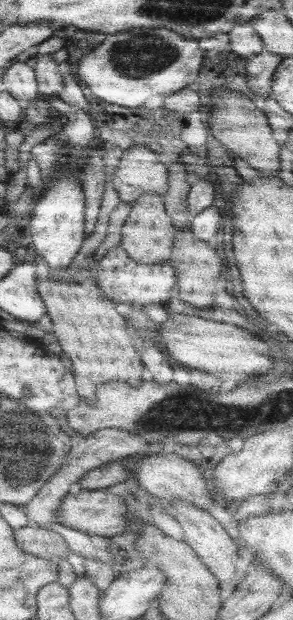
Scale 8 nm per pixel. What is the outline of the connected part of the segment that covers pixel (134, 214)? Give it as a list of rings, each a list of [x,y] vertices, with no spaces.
[[[154,193],[142,195],[131,204],[131,210],[121,228],[121,243],[125,253],[140,264],[168,263],[177,230],[163,203],[163,196]]]

